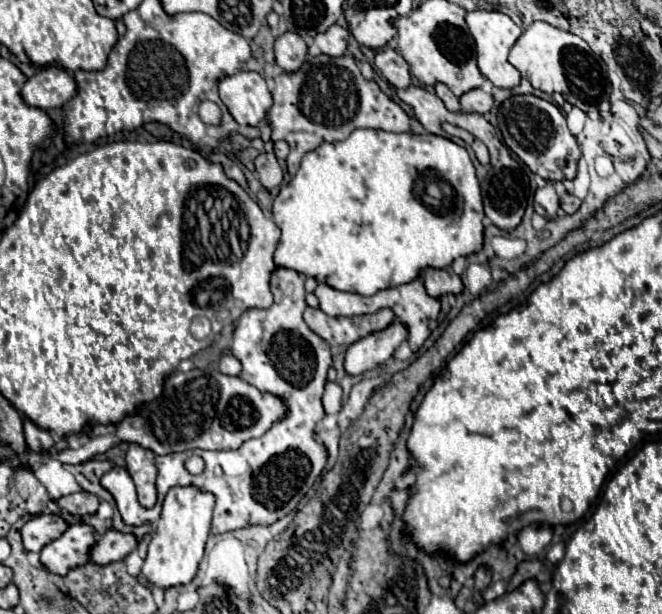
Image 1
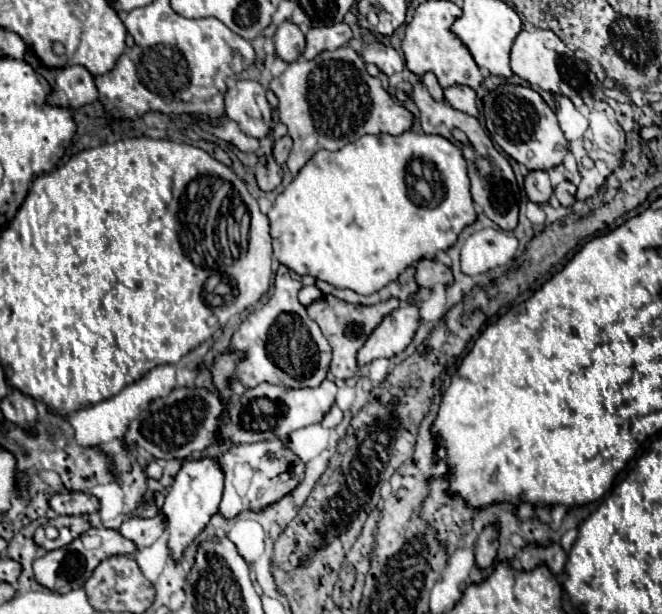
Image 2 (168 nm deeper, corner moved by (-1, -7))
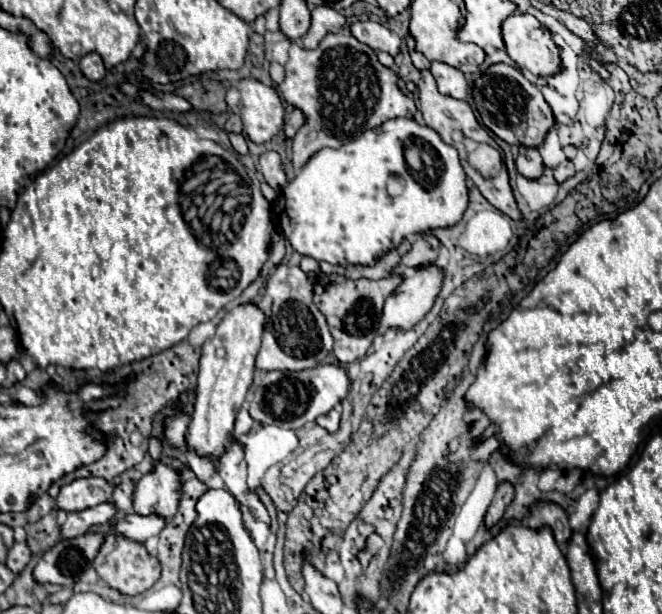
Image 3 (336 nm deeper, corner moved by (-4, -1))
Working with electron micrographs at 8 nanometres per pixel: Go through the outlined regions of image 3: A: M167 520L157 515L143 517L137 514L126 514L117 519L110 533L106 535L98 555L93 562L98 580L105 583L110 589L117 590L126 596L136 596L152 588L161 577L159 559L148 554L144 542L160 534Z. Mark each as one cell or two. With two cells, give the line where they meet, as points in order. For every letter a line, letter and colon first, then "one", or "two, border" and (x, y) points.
A: two, border (109, 533), (127, 537), (142, 545)

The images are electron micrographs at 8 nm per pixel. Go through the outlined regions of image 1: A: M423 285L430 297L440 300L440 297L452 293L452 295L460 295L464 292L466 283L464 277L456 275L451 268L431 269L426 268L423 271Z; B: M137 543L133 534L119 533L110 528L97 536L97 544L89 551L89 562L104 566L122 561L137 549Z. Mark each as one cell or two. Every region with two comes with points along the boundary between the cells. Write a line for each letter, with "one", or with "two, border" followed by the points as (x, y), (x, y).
A: one
B: one

